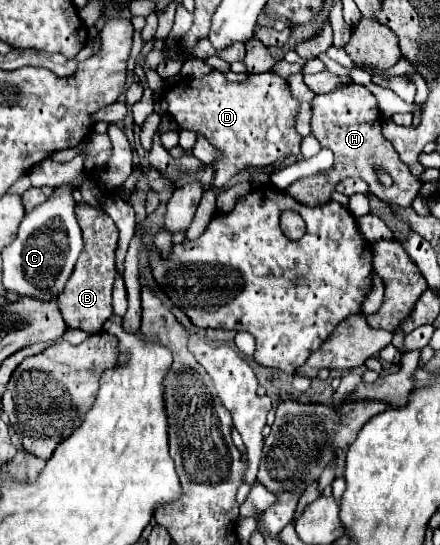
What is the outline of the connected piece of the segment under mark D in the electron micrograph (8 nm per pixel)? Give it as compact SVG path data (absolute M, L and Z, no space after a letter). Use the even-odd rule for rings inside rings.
M214 70L200 80L182 78L164 94L168 98L168 114L180 128L202 132L224 154L212 164L216 172L212 186L216 188L224 188L246 166L270 166L288 154L300 154L302 136L294 130L298 100L290 96L286 80L278 74L250 74L244 82L228 82L222 72Z

